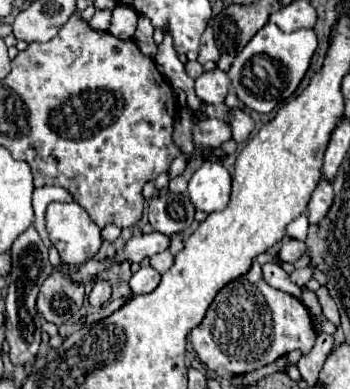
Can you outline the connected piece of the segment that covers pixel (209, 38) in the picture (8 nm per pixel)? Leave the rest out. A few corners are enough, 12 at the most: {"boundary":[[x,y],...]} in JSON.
{"boundary":[[213,19],[201,35],[199,63],[219,61],[213,39]]}

